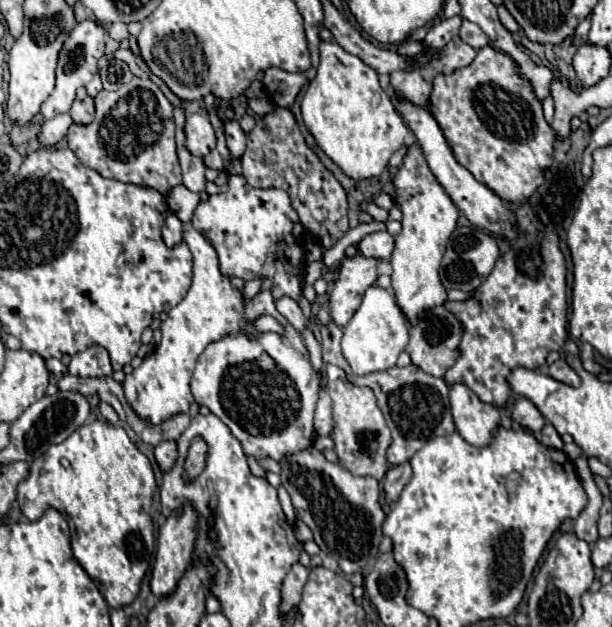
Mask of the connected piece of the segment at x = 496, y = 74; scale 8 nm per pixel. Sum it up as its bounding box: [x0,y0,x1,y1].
[432,46,554,202]

